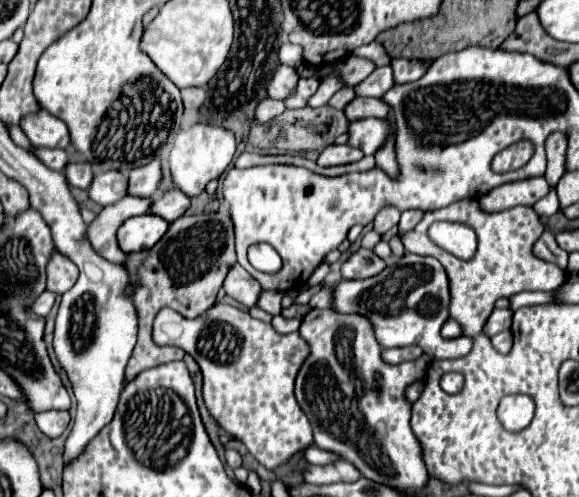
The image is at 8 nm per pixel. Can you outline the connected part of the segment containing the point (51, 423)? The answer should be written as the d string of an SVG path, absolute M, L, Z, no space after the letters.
M48 411L48 413L36 413L36 425L38 429L48 435L48 437L60 437L68 423L70 423L70 413L68 411Z

